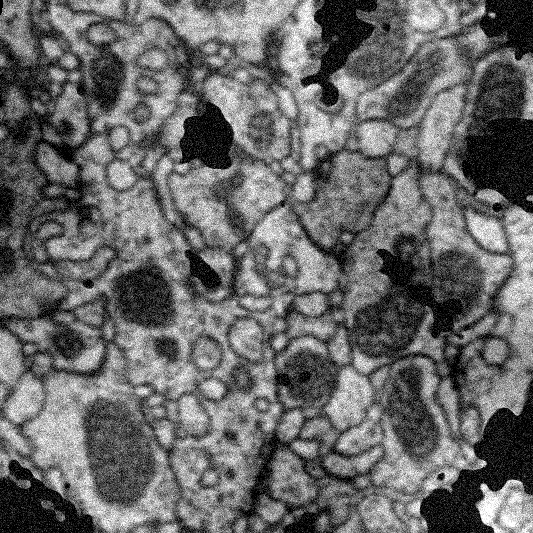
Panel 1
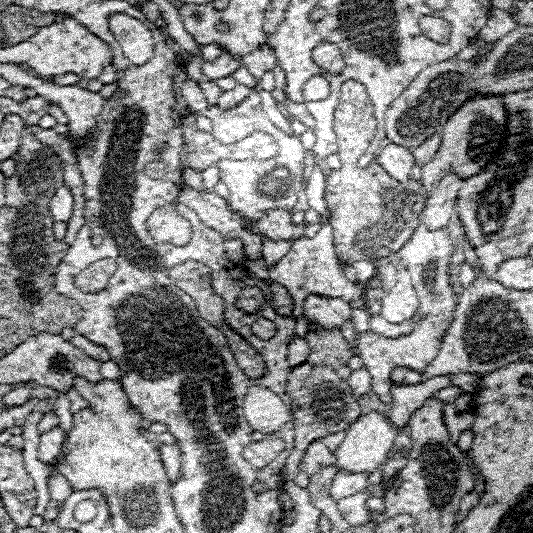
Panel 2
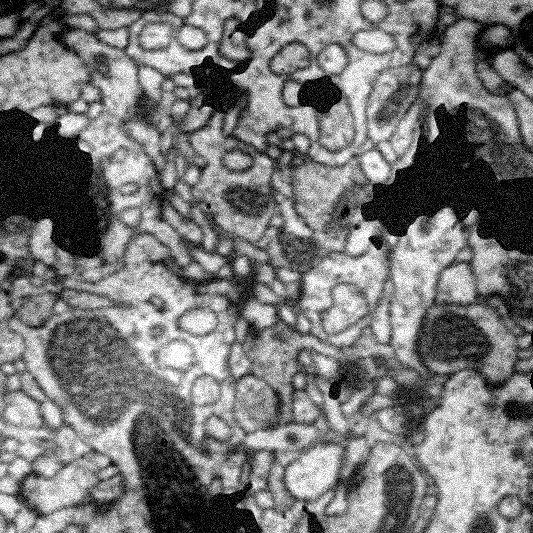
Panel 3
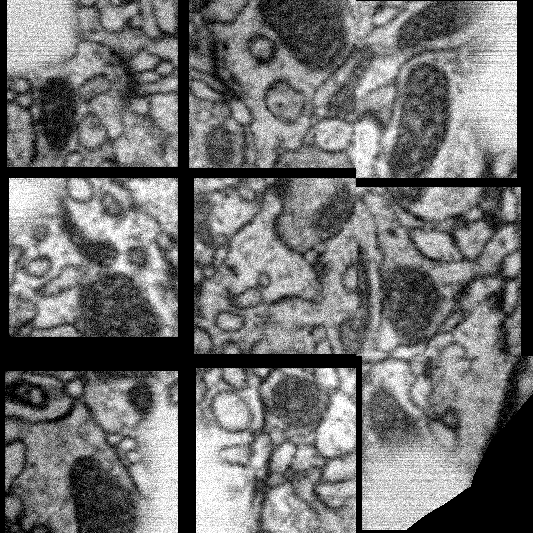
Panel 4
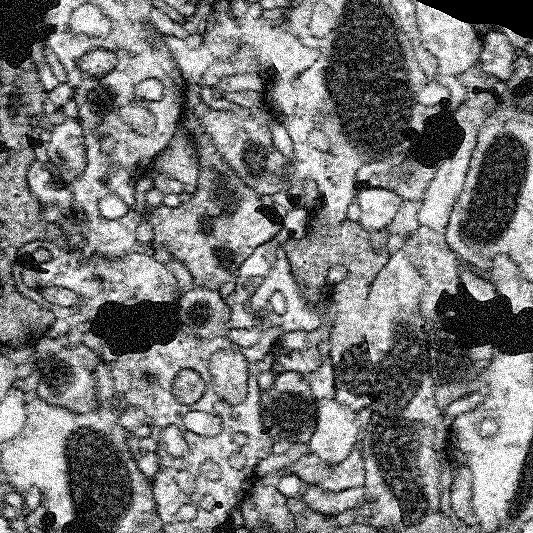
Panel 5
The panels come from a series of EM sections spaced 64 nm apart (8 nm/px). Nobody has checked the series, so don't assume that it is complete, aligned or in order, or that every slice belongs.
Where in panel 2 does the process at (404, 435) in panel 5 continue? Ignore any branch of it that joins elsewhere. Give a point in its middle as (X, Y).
(429, 487)

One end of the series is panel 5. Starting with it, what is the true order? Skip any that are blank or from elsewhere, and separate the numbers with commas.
5, 1, 4, 2, 3

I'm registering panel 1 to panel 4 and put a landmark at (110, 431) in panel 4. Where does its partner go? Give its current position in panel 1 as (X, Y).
(133, 384)

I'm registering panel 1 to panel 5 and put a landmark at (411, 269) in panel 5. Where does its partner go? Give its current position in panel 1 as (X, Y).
(412, 198)

